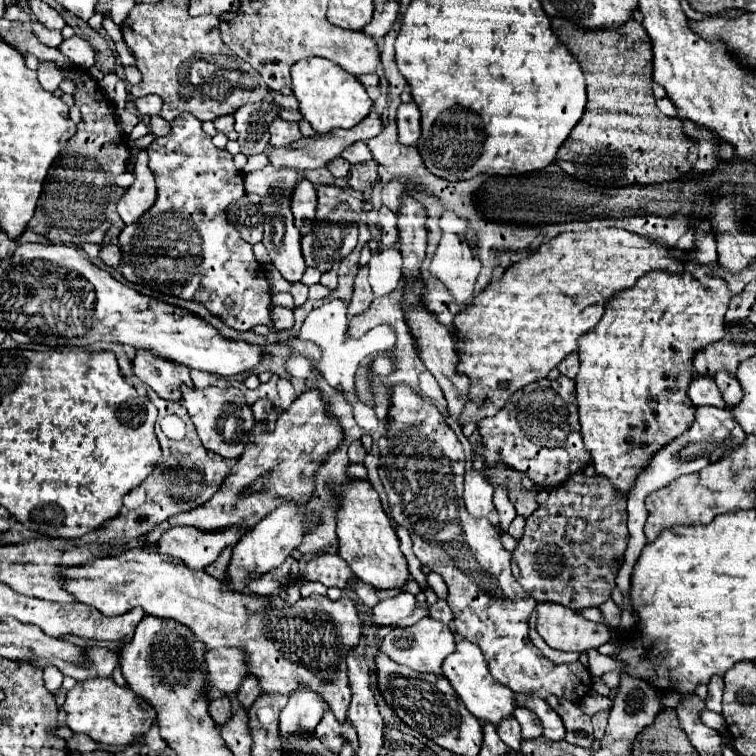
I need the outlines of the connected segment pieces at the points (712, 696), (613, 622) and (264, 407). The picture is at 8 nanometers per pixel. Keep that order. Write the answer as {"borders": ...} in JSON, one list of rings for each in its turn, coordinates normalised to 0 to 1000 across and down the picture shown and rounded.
{"borders":[[[[943,893],[935,909],[938,909],[938,917],[935,917],[935,925],[933,925],[935,938],[940,938],[940,940],[946,940],[946,943],[954,943],[954,925],[956,925],[956,896]]],[[[806,792],[806,795],[800,795],[792,806],[798,808],[800,821],[803,821],[808,829],[813,829],[813,832],[816,832],[819,819],[821,819],[821,806],[819,806],[819,800],[816,800],[811,792]]],[[[343,528],[343,530],[337,530],[337,533],[332,536],[332,541],[335,541],[335,552],[337,552],[340,557],[356,554],[356,546],[361,544],[361,538],[358,538],[358,530],[356,530],[356,528]]]]}

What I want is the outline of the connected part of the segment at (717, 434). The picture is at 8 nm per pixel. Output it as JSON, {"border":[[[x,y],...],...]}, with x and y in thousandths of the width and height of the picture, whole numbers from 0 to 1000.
{"border":[[[922,538],[919,554],[914,567],[896,578],[893,583],[888,583],[885,589],[880,589],[880,594],[874,594],[874,599],[869,599],[869,604],[864,604],[864,610],[858,612],[858,620],[853,620],[853,626],[848,626],[848,631],[843,631],[840,644],[835,647],[832,657],[829,657],[829,679],[832,679],[832,721],[827,729],[827,747],[821,747],[821,758],[816,758],[816,779],[824,787],[824,800],[835,808],[840,824],[845,824],[845,816],[835,800],[832,792],[832,779],[835,779],[835,755],[845,739],[845,731],[851,726],[853,716],[853,705],[851,705],[851,694],[858,684],[858,676],[853,671],[853,660],[856,655],[861,655],[864,649],[877,647],[880,642],[885,642],[890,634],[901,631],[901,628],[911,628],[911,626],[922,626],[930,618],[951,610],[959,599],[964,599],[970,591],[978,591],[980,583],[988,581],[988,573],[980,567],[980,562],[975,562],[975,557],[970,557],[967,546],[962,541],[943,541],[943,538]]]}

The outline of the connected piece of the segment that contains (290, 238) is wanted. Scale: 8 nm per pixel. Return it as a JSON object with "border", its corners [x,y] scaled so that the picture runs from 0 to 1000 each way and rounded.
{"border":[[[353,218],[343,226],[324,231],[327,255],[340,255],[345,261],[345,276],[348,276],[348,287],[351,287],[348,324],[353,327],[361,351],[385,374],[396,372],[403,358],[403,345],[398,337],[398,311],[388,295],[388,282],[385,282],[385,261],[388,261],[388,250],[390,250],[393,239],[396,239],[393,224],[382,224],[382,221],[364,224],[361,218]]]}

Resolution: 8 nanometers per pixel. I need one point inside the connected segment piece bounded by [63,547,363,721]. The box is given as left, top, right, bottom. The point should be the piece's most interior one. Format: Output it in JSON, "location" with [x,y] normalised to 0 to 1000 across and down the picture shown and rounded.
{"location":[378,854]}

